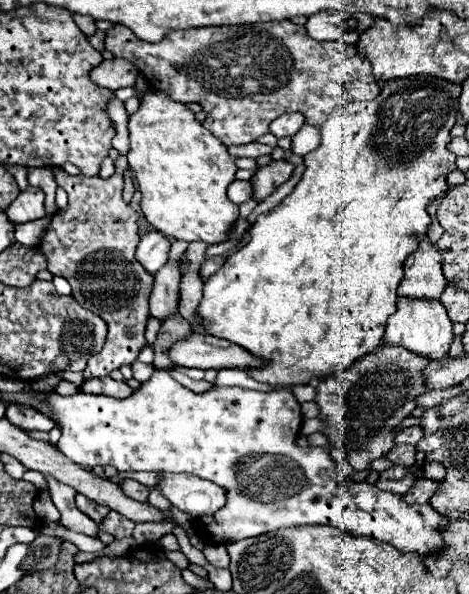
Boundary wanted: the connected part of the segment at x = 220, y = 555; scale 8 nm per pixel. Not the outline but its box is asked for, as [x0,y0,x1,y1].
[203,543,229,567]

